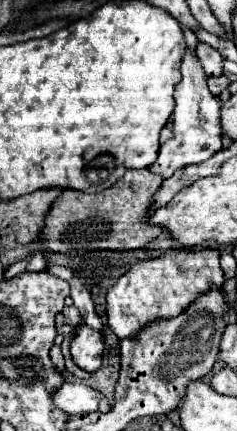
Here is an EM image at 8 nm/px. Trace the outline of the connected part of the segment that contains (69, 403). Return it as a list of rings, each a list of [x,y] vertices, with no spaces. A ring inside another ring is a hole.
[[[62,383],[62,387],[54,391],[52,401],[64,413],[74,415],[74,413],[98,411],[98,403],[102,397],[104,397],[102,393],[94,391],[84,383]]]

